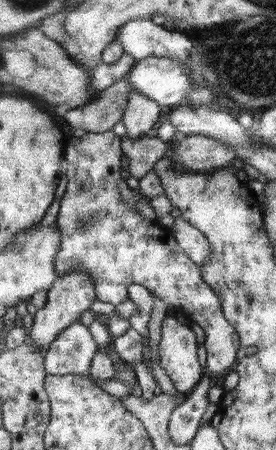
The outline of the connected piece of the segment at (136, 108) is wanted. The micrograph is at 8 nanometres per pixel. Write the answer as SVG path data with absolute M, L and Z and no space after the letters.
M133 88L129 90L127 106L125 106L123 116L121 116L127 136L139 139L142 134L153 129L153 125L159 121L159 115L161 115L161 106L158 103L147 99L145 95Z

